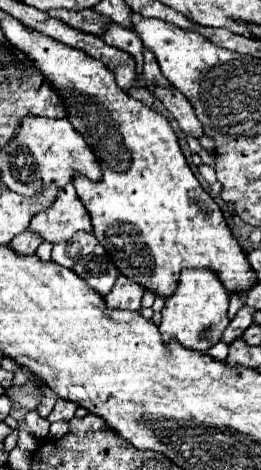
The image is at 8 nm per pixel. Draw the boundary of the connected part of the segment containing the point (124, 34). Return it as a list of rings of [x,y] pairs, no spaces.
[[[111,22],[109,24],[109,30],[105,30],[105,34],[101,38],[105,40],[105,44],[129,52],[135,58],[135,62],[137,62],[137,74],[141,74],[141,66],[143,66],[143,44],[141,44],[139,36],[133,34],[133,30],[123,28],[123,26],[117,26],[115,22]]]

